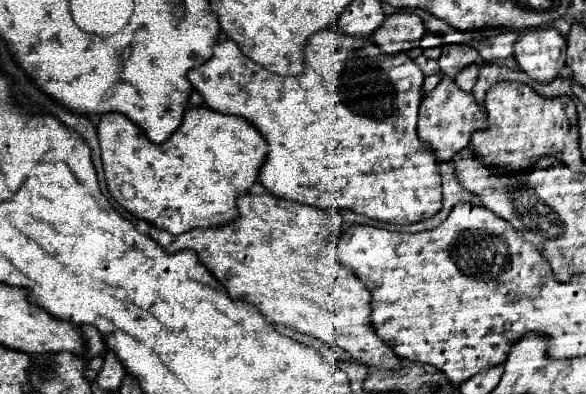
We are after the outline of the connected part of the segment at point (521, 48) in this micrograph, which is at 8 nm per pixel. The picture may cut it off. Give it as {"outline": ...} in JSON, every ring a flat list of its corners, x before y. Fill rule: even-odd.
{"outline":[[533,29,515,43,515,59,531,79,551,83,565,67,567,41,557,29]]}

